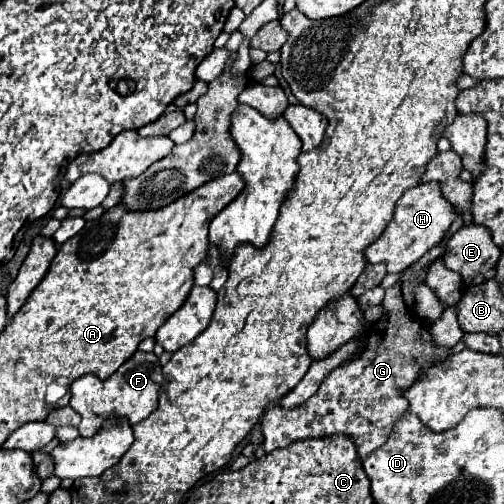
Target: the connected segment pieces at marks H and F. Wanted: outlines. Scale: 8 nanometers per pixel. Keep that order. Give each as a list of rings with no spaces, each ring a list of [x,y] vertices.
[[[436,181],[418,183],[400,197],[400,201],[396,203],[394,219],[386,225],[384,233],[364,249],[364,257],[372,265],[386,263],[388,273],[402,273],[404,269],[414,265],[426,251],[430,251],[436,243],[440,243],[454,219],[456,211],[450,205],[450,201],[442,197],[442,191],[438,189]]]
[[[134,353],[108,379],[96,375],[82,375],[70,385],[70,407],[82,417],[78,431],[82,437],[94,437],[108,419],[126,419],[130,425],[142,421],[158,407],[158,393],[162,385],[162,367],[154,353]]]

